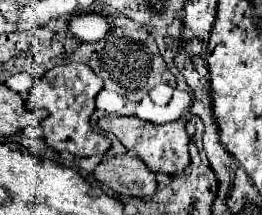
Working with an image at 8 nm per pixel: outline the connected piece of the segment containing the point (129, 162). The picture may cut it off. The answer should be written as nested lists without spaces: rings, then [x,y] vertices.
[[[129,154],[105,158],[95,166],[93,176],[95,180],[107,184],[117,194],[127,194],[127,196],[149,198],[157,188],[155,174],[141,160]]]

